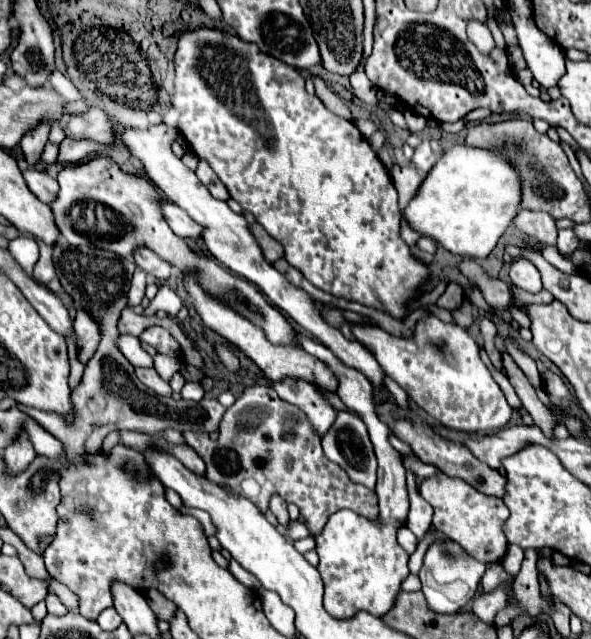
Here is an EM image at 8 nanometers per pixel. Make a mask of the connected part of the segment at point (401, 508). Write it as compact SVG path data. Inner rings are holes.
M301 334L301 348L315 358L327 360L329 368L339 378L337 394L347 406L347 410L355 412L367 426L371 442L375 446L375 456L379 460L377 470L377 496L379 496L379 524L359 516L355 512L339 510L335 512L329 522L325 524L323 532L317 542L317 554L319 554L319 574L325 584L325 606L335 618L347 618L353 616L357 610L367 610L373 616L383 616L395 602L395 596L399 594L401 582L409 576L407 560L409 554L397 544L397 528L399 522L407 518L409 512L409 496L405 486L405 466L401 454L389 444L391 428L379 420L377 416L377 404L373 398L373 386L359 374L357 370L351 370L343 366L329 348L325 348L319 340L311 336Z

